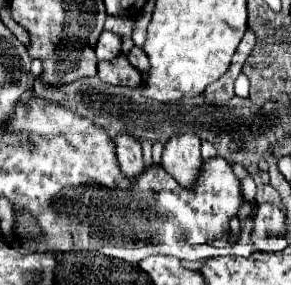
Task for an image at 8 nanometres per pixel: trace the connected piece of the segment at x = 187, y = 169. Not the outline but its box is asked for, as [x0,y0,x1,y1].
[162,134,200,186]

